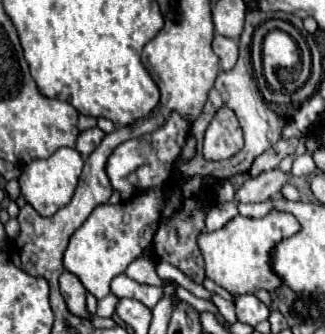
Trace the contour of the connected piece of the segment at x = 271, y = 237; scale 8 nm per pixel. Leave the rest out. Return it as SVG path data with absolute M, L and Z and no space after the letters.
M271 212L259 220L237 216L221 230L201 232L197 236L197 244L205 258L205 274L217 286L225 288L231 296L255 294L259 288L275 290L281 284L281 280L271 270L271 250L279 240L295 234L297 230L299 222L295 220L293 214Z

